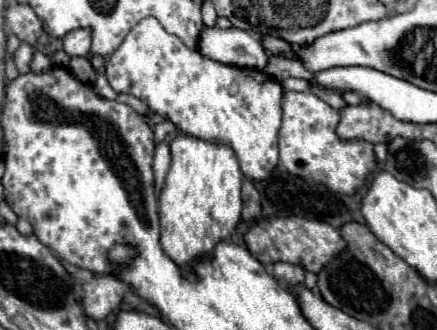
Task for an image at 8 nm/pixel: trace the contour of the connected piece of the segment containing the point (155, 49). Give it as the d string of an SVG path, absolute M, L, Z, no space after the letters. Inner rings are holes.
M146 17L126 35L124 43L108 59L106 77L110 81L110 87L116 93L136 95L154 113L160 113L166 119L170 119L184 133L204 141L230 145L230 149L234 151L240 163L240 171L244 173L244 177L252 181L264 181L274 171L278 163L278 131L282 121L280 101L284 89L278 81L270 79L266 73L256 69L230 67L212 61L200 55L198 51L190 51L176 35L166 33L166 29L154 17Z

